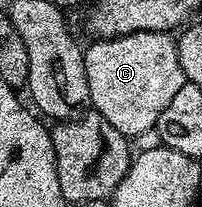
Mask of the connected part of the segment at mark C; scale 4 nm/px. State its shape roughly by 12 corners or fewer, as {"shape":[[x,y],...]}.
{"shape":[[164,31],[84,48],[92,110],[119,133],[156,128],[183,89]]}

